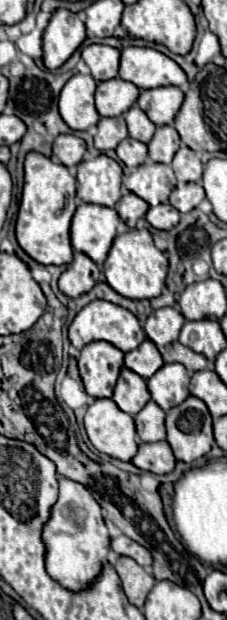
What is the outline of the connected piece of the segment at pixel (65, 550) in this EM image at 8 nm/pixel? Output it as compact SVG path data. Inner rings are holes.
M60 477L58 501L50 507L50 517L42 527L42 543L46 547L46 573L68 591L82 591L100 577L102 567L108 563L108 547L98 525L98 503L92 493L72 479Z

